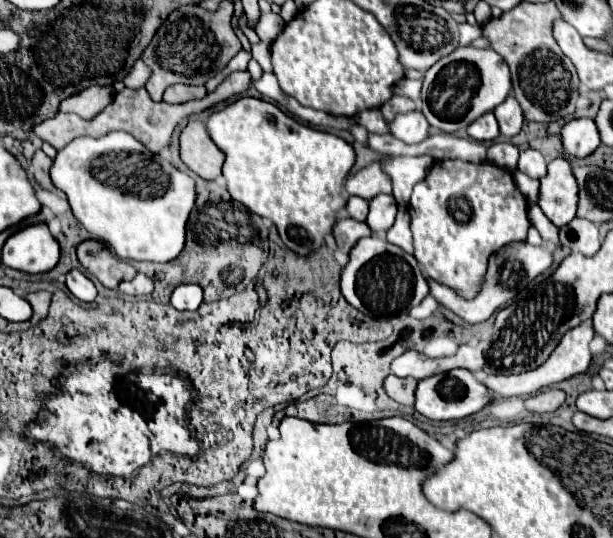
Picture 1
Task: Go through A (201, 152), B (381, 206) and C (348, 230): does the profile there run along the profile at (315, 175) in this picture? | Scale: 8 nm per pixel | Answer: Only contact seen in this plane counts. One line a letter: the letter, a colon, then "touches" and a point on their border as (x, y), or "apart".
A: touches (217, 146)
B: apart
C: touches (333, 227)

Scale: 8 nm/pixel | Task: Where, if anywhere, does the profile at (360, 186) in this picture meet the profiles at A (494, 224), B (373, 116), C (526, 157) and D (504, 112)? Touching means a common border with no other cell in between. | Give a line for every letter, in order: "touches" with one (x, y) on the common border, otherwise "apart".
A: apart
B: apart
C: apart
D: apart

